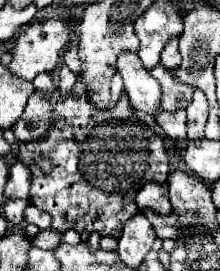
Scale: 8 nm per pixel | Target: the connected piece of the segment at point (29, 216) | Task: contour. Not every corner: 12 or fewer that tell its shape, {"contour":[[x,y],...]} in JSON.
{"contour":[[34,205],[24,209],[24,221],[38,229],[50,227],[48,213]]}

